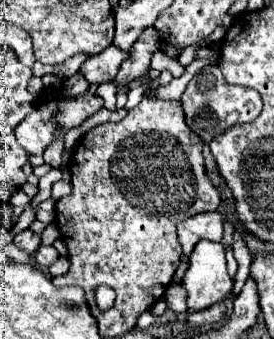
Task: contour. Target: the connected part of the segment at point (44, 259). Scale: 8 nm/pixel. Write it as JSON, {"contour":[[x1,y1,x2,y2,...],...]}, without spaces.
{"contour":[[41,245,41,251,35,253,35,261,41,265,41,267,49,267,57,261,59,253,55,251,55,247,47,247,47,245]]}

